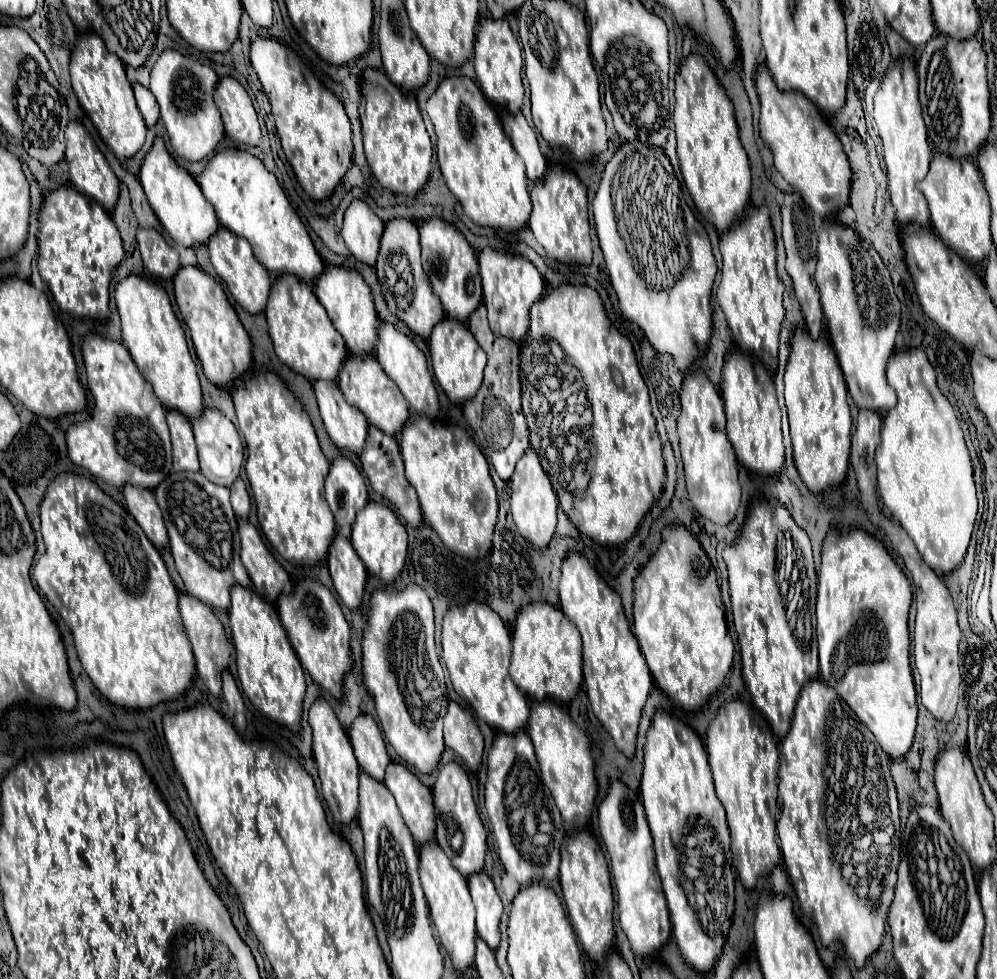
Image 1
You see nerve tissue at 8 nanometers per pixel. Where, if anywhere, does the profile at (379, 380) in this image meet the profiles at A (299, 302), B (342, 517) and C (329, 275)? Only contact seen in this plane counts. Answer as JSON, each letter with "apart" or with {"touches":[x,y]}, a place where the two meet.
{"A":{"touches":[341,366]},"B":"apart","C":{"touches":[360,354]}}

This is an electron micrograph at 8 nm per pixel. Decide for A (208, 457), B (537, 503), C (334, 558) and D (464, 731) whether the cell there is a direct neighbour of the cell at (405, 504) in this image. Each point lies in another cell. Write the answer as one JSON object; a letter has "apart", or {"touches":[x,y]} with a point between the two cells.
{"A":"apart","B":"apart","C":"apart","D":"apart"}

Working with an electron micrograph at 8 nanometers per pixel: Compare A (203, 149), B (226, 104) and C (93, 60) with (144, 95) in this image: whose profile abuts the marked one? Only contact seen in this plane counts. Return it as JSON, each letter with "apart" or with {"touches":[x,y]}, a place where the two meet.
{"A":{"touches":[156,101]},"B":"apart","C":{"touches":[138,107]}}

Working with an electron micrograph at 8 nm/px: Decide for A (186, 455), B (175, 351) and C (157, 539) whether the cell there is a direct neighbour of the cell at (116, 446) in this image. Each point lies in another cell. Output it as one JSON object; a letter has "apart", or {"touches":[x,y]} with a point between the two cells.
{"A":{"touches":[170,439]},"B":{"touches":[143,374]},"C":{"touches":[139,485]}}

